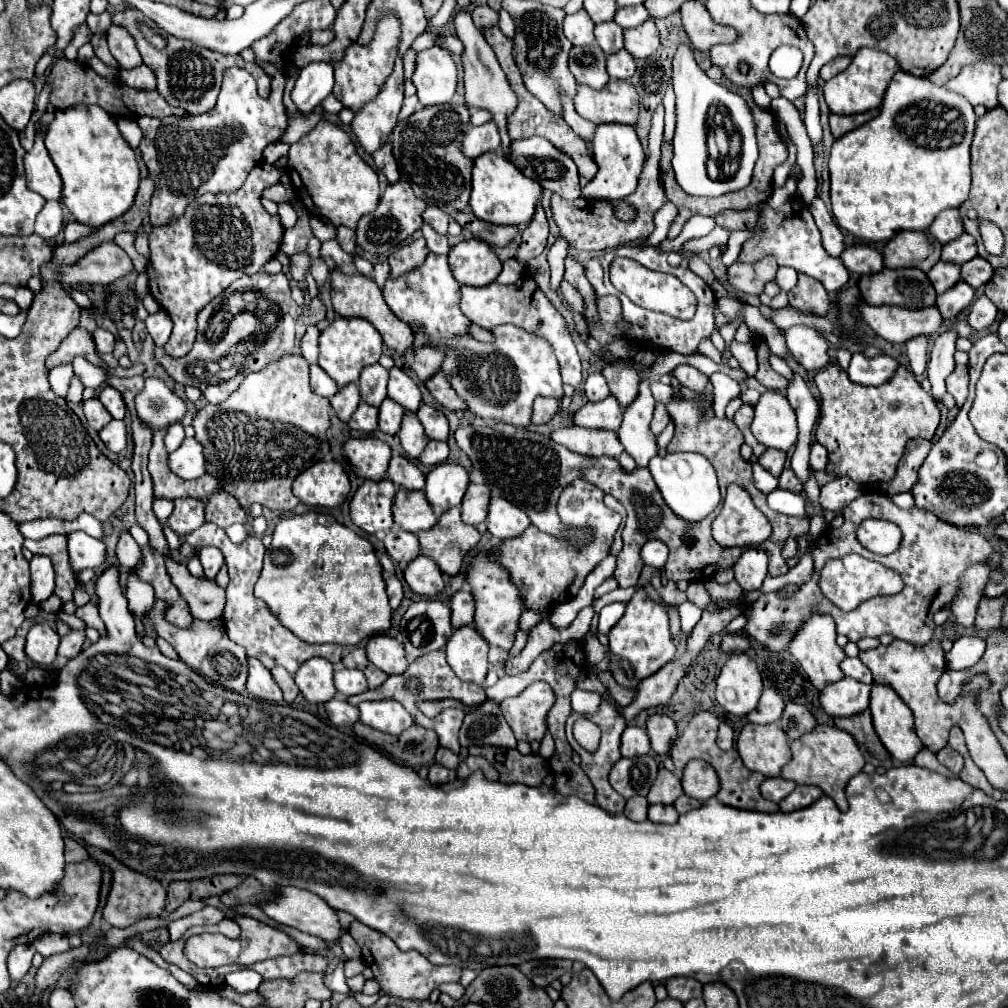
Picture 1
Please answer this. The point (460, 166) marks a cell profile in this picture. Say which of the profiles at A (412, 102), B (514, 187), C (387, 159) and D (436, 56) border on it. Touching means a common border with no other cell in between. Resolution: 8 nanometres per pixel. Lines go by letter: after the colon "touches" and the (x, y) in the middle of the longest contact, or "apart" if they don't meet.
A: touches (410, 115)
B: touches (470, 182)
C: touches (394, 157)
D: touches (435, 105)

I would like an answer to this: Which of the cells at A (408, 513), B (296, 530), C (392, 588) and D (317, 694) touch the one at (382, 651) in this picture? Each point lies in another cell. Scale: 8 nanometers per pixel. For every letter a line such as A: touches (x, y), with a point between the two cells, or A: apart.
A: apart
B: touches (377, 634)
C: apart
D: apart

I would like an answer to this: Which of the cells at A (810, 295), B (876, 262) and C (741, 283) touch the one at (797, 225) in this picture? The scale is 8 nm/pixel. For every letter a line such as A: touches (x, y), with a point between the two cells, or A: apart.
A: touches (816, 280)
B: touches (844, 265)
C: touches (759, 260)

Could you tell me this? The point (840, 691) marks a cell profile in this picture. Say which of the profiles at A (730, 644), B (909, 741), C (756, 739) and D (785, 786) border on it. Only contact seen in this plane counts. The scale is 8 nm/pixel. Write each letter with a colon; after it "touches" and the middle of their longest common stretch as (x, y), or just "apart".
A: apart
B: touches (869, 696)
C: apart
D: apart

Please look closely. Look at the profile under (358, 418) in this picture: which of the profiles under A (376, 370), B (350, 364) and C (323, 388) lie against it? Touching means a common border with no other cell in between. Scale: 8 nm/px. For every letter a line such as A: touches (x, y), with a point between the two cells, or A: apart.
A: touches (369, 404)
B: apart
C: apart

